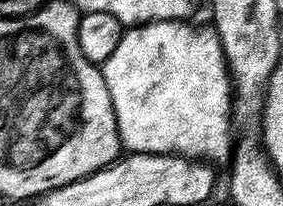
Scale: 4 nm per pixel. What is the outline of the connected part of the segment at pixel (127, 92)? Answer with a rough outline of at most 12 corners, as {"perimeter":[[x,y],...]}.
{"perimeter":[[211,25],[125,29],[102,64],[138,154],[227,159],[234,87]]}

